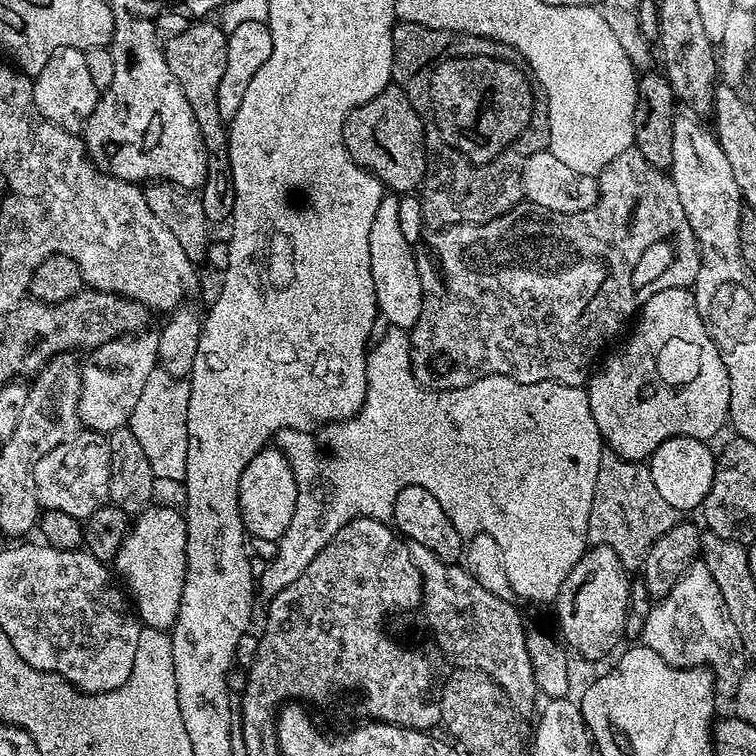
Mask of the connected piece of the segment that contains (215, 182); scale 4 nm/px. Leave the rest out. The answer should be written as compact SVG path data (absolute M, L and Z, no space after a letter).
M192 22L189 28L176 32L168 41L163 41L166 66L170 66L170 74L182 86L182 94L186 94L186 102L190 102L190 110L194 110L194 122L200 127L200 137L204 143L204 153L208 156L208 173L204 179L204 187L199 189L198 195L202 202L202 210L206 210L206 218L209 225L227 225L234 214L234 178L230 170L230 158L228 157L228 124L218 114L218 82L222 82L222 73L226 71L226 46L228 45L228 33L220 27L219 23L200 24L204 22Z

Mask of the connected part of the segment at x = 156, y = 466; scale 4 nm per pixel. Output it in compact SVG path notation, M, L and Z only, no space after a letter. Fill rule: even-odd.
M156 367L150 378L146 378L142 398L138 398L138 406L134 406L134 414L130 414L126 426L142 445L157 481L183 481L188 449L188 384L183 379L171 376L164 368Z

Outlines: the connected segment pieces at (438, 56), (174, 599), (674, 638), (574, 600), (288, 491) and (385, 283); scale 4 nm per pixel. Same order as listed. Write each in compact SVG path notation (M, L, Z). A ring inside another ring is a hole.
M396 22L392 25L392 79L410 98L414 110L424 114L429 111L428 88L432 84L432 74L439 61L450 56L486 56L486 48L490 48L490 38L475 36L465 32L451 32L427 28L421 24L405 24Z
M149 506L131 521L122 546L116 551L115 575L124 579L131 603L145 628L171 629L178 618L186 578L186 526L184 517L172 508Z
M702 560L695 561L668 594L653 603L640 642L675 668L710 669L717 695L723 699L735 697L738 684L748 669L739 632L730 619L720 588Z
M606 545L592 546L585 551L584 556L570 570L566 582L562 582L560 592L556 595L556 620L560 623L563 643L578 655L588 660L600 660L612 651L617 651L616 643L623 641L624 623L626 622L627 602L630 598L630 572L624 568L618 554Z
M265 446L261 452L254 454L254 458L250 458L246 470L242 470L242 482L238 486L238 506L245 533L249 537L256 536L257 541L279 542L290 526L290 518L294 518L297 502L298 486L294 482L290 462L279 448Z
M385 194L378 202L374 222L370 226L370 274L374 278L376 310L389 321L391 327L412 329L422 314L422 282L418 274L418 262L414 244L404 233L404 220L400 217L401 197Z

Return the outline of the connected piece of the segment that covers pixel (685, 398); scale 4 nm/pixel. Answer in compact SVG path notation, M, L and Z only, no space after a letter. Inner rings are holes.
M669 286L644 303L635 324L636 329L625 342L624 349L614 353L608 361L605 359L586 384L590 414L594 414L594 422L598 422L601 441L623 460L643 462L663 440L675 436L711 441L711 436L728 420L730 378L726 366L720 363L710 334L704 329L695 295L689 289Z

